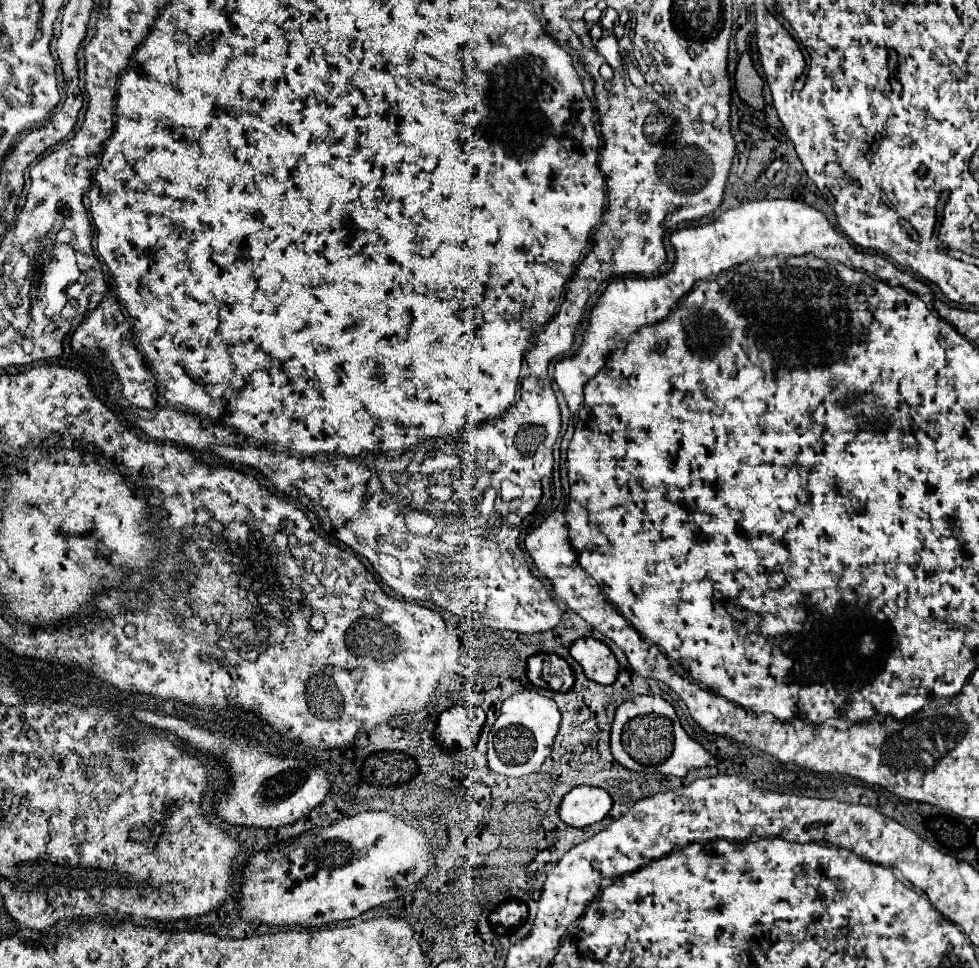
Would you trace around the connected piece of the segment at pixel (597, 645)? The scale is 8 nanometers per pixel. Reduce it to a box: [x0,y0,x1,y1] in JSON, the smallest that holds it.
[569,637,619,685]

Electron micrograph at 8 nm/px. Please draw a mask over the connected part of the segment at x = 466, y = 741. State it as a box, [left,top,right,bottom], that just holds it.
[435,705,485,749]

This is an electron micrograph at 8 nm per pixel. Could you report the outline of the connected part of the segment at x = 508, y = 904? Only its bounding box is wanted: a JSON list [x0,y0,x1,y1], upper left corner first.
[489,899,527,935]

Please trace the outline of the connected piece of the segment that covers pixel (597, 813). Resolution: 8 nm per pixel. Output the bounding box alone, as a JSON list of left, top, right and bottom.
[559,785,613,827]

